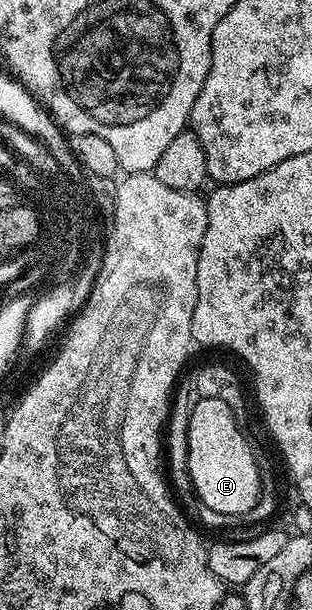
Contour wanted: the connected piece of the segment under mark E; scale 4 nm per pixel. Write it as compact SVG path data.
M199 398L196 409L192 409L192 417L188 421L188 469L190 480L194 483L194 491L216 513L224 517L230 515L249 516L261 493L261 481L258 476L255 448L250 448L243 428L233 415L232 409L218 398Z

